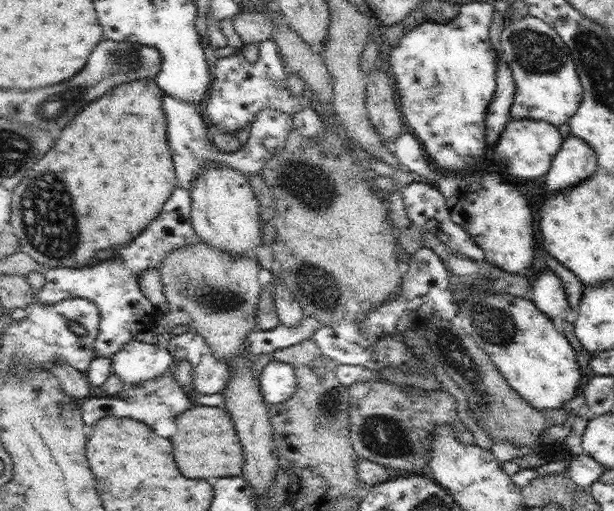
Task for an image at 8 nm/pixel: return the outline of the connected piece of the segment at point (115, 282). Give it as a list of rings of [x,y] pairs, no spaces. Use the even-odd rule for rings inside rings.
[[[177,186],[169,197],[170,201],[164,205],[164,209],[160,211],[160,215],[156,217],[156,221],[152,221],[152,225],[148,225],[148,229],[142,232],[140,237],[136,237],[132,243],[127,246],[122,246],[116,249],[116,255],[108,260],[102,260],[98,265],[92,267],[76,268],[49,268],[45,274],[46,284],[37,292],[37,299],[40,304],[52,306],[59,301],[68,299],[70,297],[78,297],[91,301],[97,306],[100,311],[99,316],[99,334],[95,339],[95,351],[100,357],[111,358],[118,353],[124,344],[136,337],[142,331],[153,331],[154,321],[157,315],[162,315],[157,311],[156,307],[152,305],[148,297],[140,290],[138,284],[138,275],[146,269],[157,268],[175,249],[179,247],[187,247],[195,241],[199,240],[198,235],[194,231],[191,222],[191,192]]]

